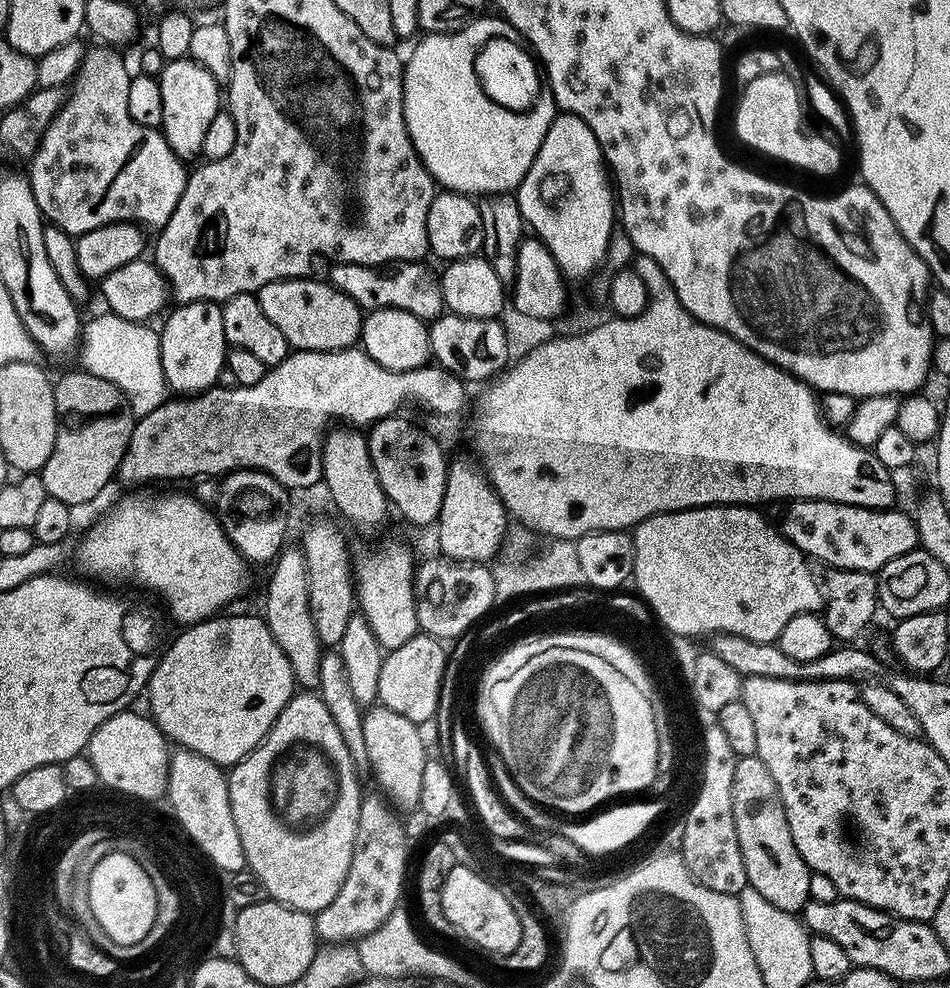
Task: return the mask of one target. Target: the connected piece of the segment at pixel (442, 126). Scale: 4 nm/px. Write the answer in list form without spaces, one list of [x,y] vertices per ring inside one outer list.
[[[495,15],[473,18],[457,32],[434,32],[425,35],[425,40],[415,41],[416,49],[409,54],[404,64],[404,121],[406,130],[412,139],[414,150],[420,161],[432,175],[441,189],[449,192],[465,194],[491,194],[494,192],[515,193],[520,187],[522,178],[530,170],[538,150],[542,146],[542,138],[546,138],[546,130],[550,130],[552,120],[558,109],[551,91],[543,79],[536,83],[536,94],[532,102],[524,108],[512,108],[494,96],[490,96],[478,80],[474,78],[472,64],[478,52],[482,52],[490,42],[502,40],[526,54],[530,62],[538,62],[535,55],[526,47],[519,32],[503,18]]]

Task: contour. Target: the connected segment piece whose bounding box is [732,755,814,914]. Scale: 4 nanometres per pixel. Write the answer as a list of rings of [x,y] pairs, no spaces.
[[[742,756],[734,766],[734,786],[732,787],[732,813],[734,830],[738,834],[738,846],[742,846],[742,862],[746,866],[748,887],[758,890],[766,902],[778,906],[778,910],[799,913],[810,900],[810,878],[814,875],[806,866],[798,846],[794,846],[794,834],[790,834],[790,822],[766,770],[766,762],[757,756]]]

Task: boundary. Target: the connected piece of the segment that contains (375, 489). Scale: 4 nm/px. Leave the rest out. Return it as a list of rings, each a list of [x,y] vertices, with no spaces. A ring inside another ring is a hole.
[[[336,426],[324,437],[322,450],[323,487],[328,487],[336,508],[356,528],[376,528],[390,513],[388,496],[382,490],[380,480],[370,458],[368,437],[352,426]]]

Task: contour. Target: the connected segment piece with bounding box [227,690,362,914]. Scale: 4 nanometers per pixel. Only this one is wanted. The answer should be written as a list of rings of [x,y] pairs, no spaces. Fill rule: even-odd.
[[[300,690],[292,695],[263,742],[249,756],[231,765],[227,773],[230,810],[234,814],[234,826],[238,826],[238,838],[242,838],[244,863],[247,871],[253,872],[262,886],[266,886],[271,899],[309,914],[321,912],[323,908],[330,906],[330,902],[334,902],[348,873],[352,852],[356,849],[362,799],[360,776],[356,772],[359,772],[358,766],[350,750],[346,750],[346,742],[342,742],[342,730],[334,726],[330,710],[326,710],[320,695],[312,690]],[[294,738],[312,740],[314,752],[324,750],[328,754],[322,758],[320,768],[330,768],[326,762],[332,764],[332,784],[336,772],[342,776],[342,794],[336,810],[312,834],[308,834],[302,822],[294,822],[282,810],[276,796],[270,796],[266,792],[270,760]],[[334,764],[340,766],[334,770]]]

